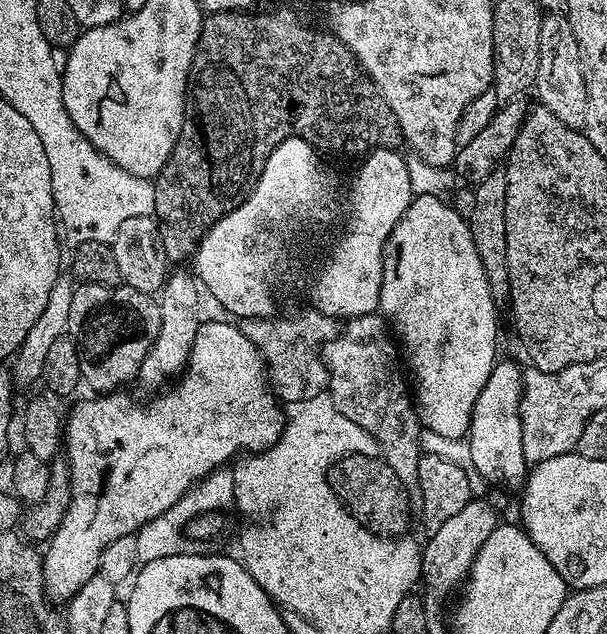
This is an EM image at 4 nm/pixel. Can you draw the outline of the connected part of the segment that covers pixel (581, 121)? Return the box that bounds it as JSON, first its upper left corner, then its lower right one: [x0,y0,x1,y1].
[535,16,587,130]

